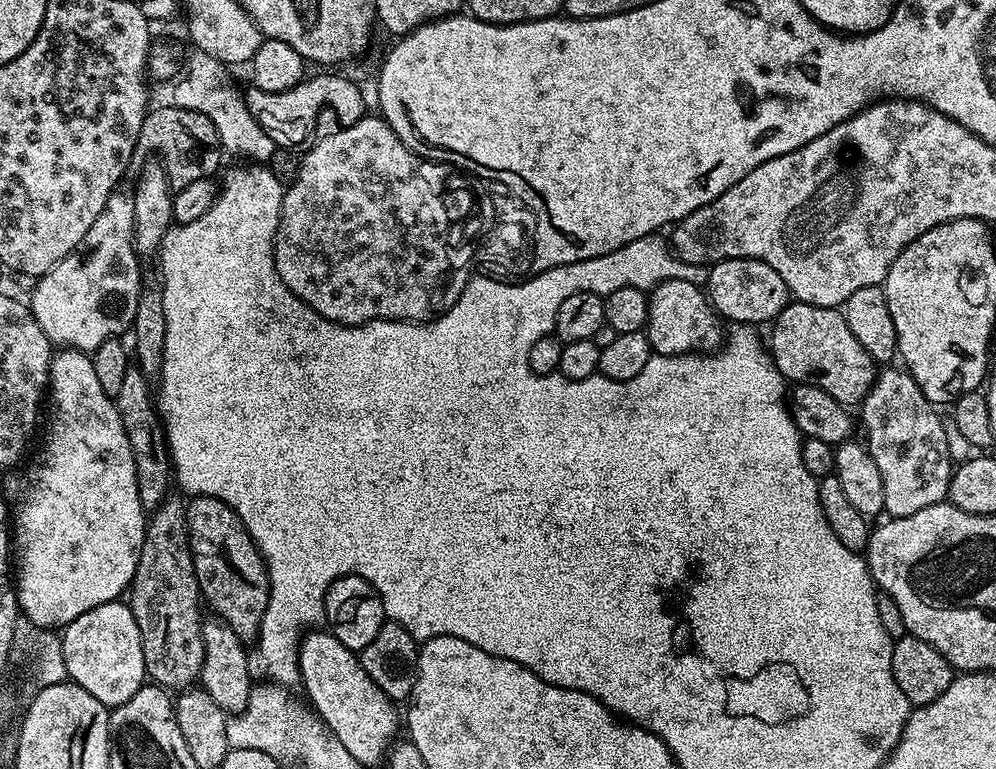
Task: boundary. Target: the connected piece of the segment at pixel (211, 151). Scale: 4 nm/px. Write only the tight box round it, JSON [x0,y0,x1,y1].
[136,106,222,190]

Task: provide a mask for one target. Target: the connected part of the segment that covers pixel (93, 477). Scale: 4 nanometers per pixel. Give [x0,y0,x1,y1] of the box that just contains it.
[14,348,146,630]

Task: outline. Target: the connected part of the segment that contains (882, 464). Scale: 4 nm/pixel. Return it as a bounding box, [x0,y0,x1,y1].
[860,366,954,517]

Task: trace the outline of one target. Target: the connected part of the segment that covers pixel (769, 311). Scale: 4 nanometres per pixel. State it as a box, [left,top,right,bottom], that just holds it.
[706,260,790,326]

